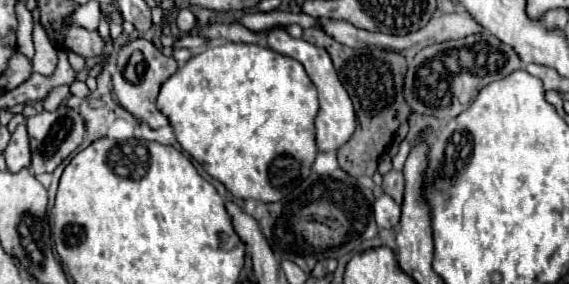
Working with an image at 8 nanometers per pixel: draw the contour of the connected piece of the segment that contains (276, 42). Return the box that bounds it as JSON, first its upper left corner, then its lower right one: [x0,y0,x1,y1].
[267,29,357,153]

